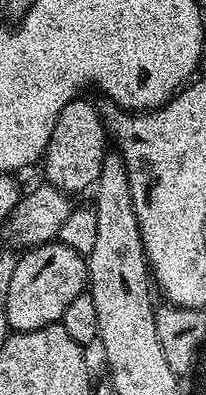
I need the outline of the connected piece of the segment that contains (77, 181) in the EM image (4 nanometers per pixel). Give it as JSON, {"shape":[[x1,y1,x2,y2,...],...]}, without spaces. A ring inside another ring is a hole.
{"shape":[[80,97,69,101,53,125,47,146,43,149,43,171,50,186,69,195,85,188,92,188,100,177,101,165,107,154,105,145,109,143,109,131,103,128,103,119,99,111,87,100]]}

